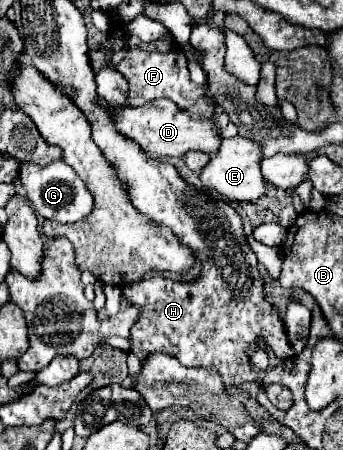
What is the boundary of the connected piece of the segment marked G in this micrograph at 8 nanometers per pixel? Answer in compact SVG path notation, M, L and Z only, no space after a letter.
M24 162L20 170L20 180L26 188L26 196L32 202L34 210L46 220L54 220L60 224L74 224L92 210L92 204L94 204L92 194L86 190L84 182L76 178L76 172L64 162L52 162L44 168Z

